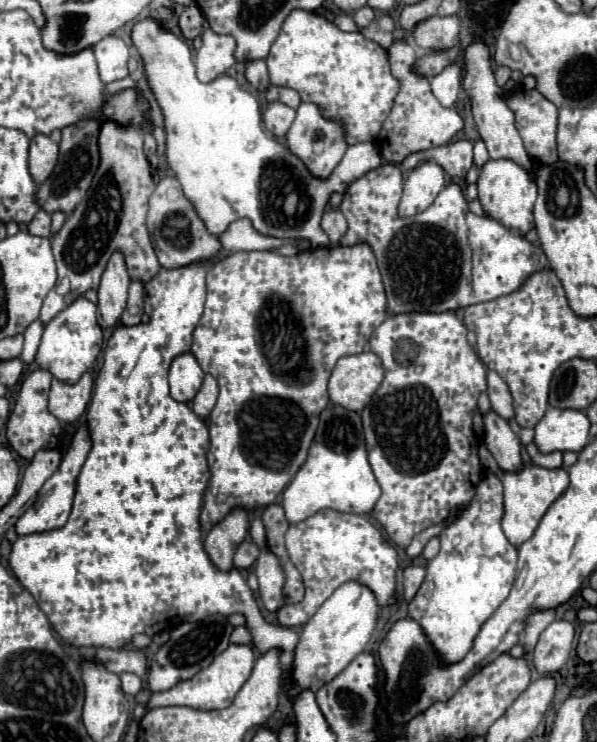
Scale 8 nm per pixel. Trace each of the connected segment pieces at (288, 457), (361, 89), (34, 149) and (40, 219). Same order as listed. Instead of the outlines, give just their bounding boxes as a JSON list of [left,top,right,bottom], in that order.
[[192,242,388,534],[266,10,398,144],[28,134,58,184],[28,210,52,238]]

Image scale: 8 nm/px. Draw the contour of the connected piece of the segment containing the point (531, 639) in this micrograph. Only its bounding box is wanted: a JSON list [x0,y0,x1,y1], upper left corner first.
[524,608,556,650]

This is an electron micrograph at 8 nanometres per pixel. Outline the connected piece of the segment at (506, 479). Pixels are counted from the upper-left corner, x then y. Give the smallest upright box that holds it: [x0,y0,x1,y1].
[478,444,568,546]

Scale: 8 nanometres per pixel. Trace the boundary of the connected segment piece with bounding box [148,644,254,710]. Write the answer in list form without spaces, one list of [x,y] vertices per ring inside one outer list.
[[[230,644],[224,652],[220,652],[220,656],[214,658],[214,662],[200,670],[194,678],[184,680],[180,684],[176,684],[174,688],[166,690],[166,692],[158,692],[152,694],[148,700],[148,708],[162,708],[162,706],[190,706],[190,708],[198,708],[198,710],[218,710],[218,708],[226,708],[232,704],[234,696],[238,694],[238,690],[242,688],[242,684],[248,680],[250,672],[254,666],[254,652],[250,646],[240,646],[240,644]]]

